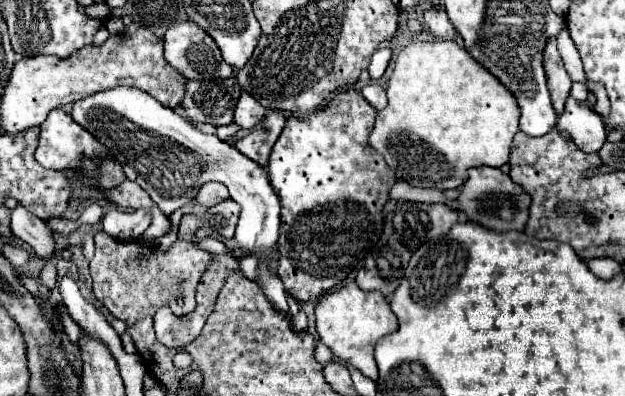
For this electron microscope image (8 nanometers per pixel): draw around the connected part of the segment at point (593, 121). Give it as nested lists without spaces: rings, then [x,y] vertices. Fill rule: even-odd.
[[[573,96],[565,102],[565,112],[559,116],[557,122],[559,130],[567,130],[573,138],[573,142],[583,152],[599,152],[599,148],[605,144],[605,124],[597,112],[593,112],[585,102],[575,100]]]

